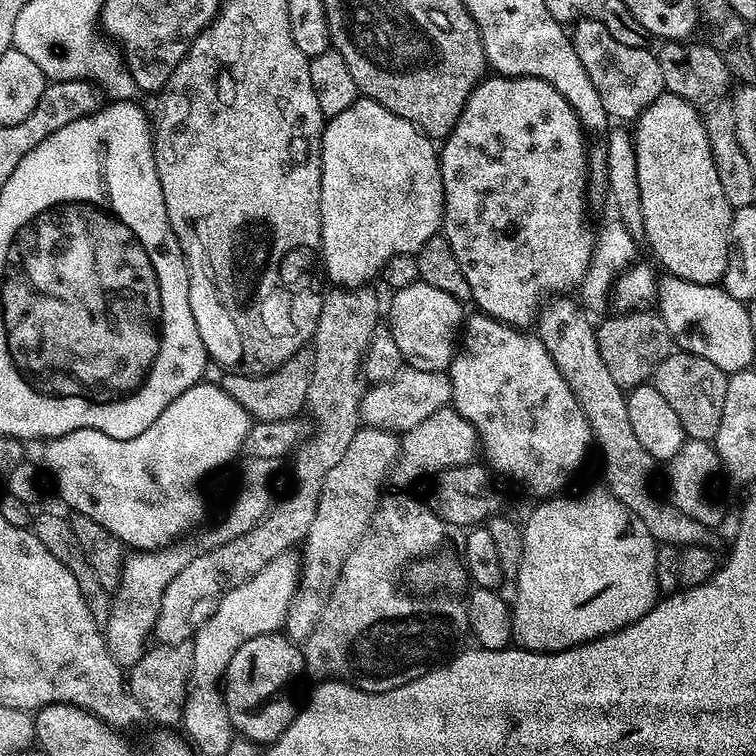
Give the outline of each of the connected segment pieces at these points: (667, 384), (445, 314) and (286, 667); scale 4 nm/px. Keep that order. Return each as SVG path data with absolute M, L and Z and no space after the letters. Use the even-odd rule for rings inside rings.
M674 350L658 366L651 383L656 385L658 394L670 402L674 414L678 414L687 439L712 442L718 434L718 426L722 426L722 406L726 402L728 377L729 373L718 370L714 362L706 362L706 358L698 358L689 352Z
M415 283L405 288L395 289L392 300L392 309L387 309L386 320L392 329L394 342L398 342L398 350L402 350L404 362L408 368L417 368L427 372L442 372L451 365L454 353L458 348L458 333L462 328L462 321L466 312L463 312L461 301L450 298L443 290L436 289L429 284Z
M267 632L238 646L234 658L230 658L230 666L226 666L222 681L233 729L241 737L262 746L278 739L296 717L298 703L292 697L292 683L305 672L301 645L280 632Z

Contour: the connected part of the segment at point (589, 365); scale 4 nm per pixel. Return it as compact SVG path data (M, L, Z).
M572 298L549 299L541 307L534 328L590 422L595 451L598 456L600 452L600 460L604 463L603 487L627 508L634 510L634 514L646 522L646 530L650 530L660 544L675 544L680 548L691 544L711 545L713 529L702 522L694 522L690 514L682 514L682 510L678 510L671 500L661 493L660 497L652 489L652 471L658 468L658 462L642 447L642 442L638 442L630 427L625 389L614 382L610 370L606 370L606 362L602 362L602 354L598 354L596 329L593 321L588 321L589 313L575 299L568 299Z

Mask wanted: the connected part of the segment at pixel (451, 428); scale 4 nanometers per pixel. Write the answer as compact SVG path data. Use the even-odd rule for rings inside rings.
M451 406L443 408L442 410L436 410L433 414L430 414L430 417L426 418L425 421L418 423L418 425L412 427L411 430L401 435L400 458L390 473L391 485L393 483L394 485L392 486L400 490L408 488L410 487L408 485L418 481L424 476L430 478L439 475L446 469L473 463L477 459L479 452L479 436L470 422L462 418L462 416L456 412L455 408Z

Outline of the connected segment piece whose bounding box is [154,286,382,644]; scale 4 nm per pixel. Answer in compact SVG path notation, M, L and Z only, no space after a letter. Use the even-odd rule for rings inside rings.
M371 287L346 288L343 290L332 290L325 295L322 302L322 310L318 314L318 326L312 335L310 344L316 354L314 370L312 371L312 385L308 388L308 403L306 405L307 415L310 417L314 431L294 453L292 464L292 476L296 479L296 492L289 494L285 500L277 499L272 505L272 509L254 526L254 530L246 530L246 534L238 534L230 542L222 546L212 548L209 552L200 552L186 570L178 574L166 586L162 594L162 606L158 610L154 636L160 644L183 644L191 641L206 618L214 614L218 602L229 588L237 588L242 582L246 582L254 574L258 574L274 558L278 558L282 553L295 549L303 545L306 534L310 530L310 522L314 522L314 514L318 510L318 494L322 494L322 482L326 482L326 474L338 466L338 461L342 454L350 447L350 441L354 439L357 428L361 427L360 400L366 391L365 381L362 379L362 369L364 367L364 351L368 348L370 338L374 330L381 323L382 308L380 312L380 300L372 293Z

